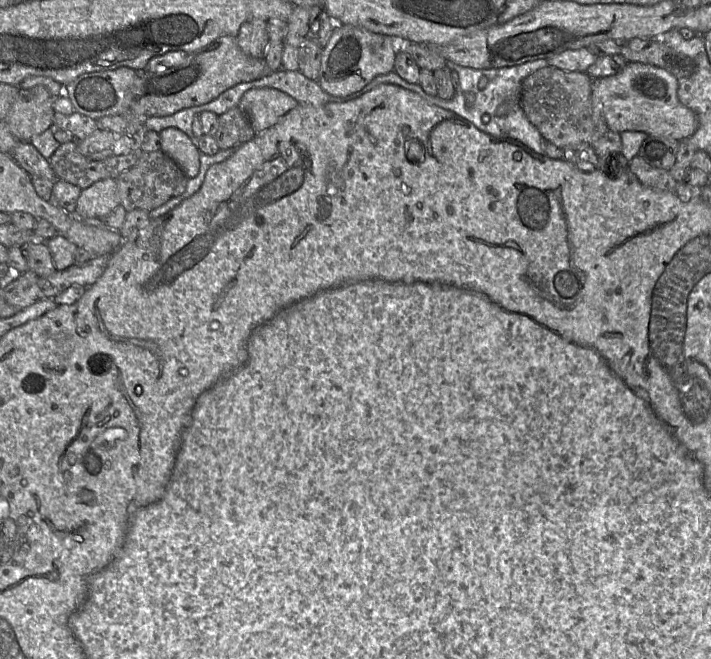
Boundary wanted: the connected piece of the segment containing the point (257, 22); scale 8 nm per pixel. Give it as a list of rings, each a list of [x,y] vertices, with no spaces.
[[[251,19],[241,25],[236,39],[246,55],[252,58],[264,58],[270,42],[267,23],[262,19]]]

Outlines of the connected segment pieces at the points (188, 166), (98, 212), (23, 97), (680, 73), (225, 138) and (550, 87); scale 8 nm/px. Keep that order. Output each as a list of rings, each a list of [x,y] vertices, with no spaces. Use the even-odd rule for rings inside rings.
[[[175,127],[162,130],[159,136],[160,150],[173,159],[189,179],[196,177],[200,170],[200,151],[196,141]]]
[[[116,179],[95,182],[81,191],[77,201],[75,216],[104,219],[120,204]]]
[[[42,85],[20,89],[20,94],[5,119],[11,133],[19,141],[29,142],[32,137],[51,127],[55,98]]]
[[[634,38],[622,44],[620,55],[627,62],[650,64],[662,68],[678,80],[690,77],[695,62],[665,45],[660,38]]]
[[[233,107],[219,115],[218,128],[213,136],[220,150],[240,146],[256,136],[246,114],[238,107]]]
[[[546,66],[523,80],[519,104],[543,138],[556,147],[563,149],[582,143],[591,145],[609,130],[601,112],[593,107],[592,81],[593,78],[586,72]]]

